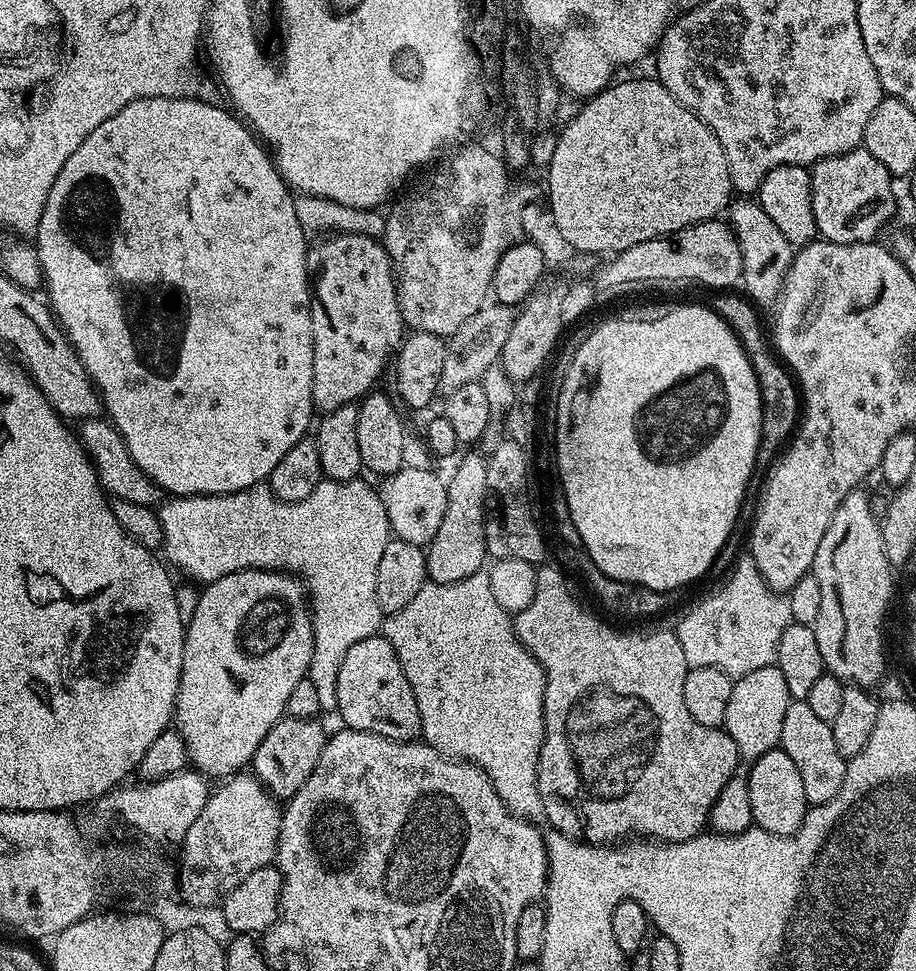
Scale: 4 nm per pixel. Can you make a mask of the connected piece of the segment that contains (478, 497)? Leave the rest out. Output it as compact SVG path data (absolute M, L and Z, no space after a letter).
M479 451L465 452L468 453L455 461L457 464L452 477L450 475L447 477L446 514L442 514L438 534L434 534L434 538L426 546L428 580L434 584L453 584L462 578L470 578L485 567L484 560L486 561L488 556L484 533L484 513L488 503L486 486L488 462Z

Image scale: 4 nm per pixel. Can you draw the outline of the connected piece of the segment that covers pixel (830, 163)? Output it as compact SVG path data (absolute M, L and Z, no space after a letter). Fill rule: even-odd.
M861 146L841 156L822 158L817 164L811 165L810 171L812 173L812 205L814 206L814 222L816 223L817 233L819 233L823 239L829 240L832 244L866 244L875 241L877 237L879 237L876 235L883 230L884 223L896 212L896 196L892 193L894 178L888 173L886 166L882 166L882 162L878 162L878 158L874 158L874 154L870 154Z

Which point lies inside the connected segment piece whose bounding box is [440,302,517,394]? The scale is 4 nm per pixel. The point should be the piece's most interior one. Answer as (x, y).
(477, 344)

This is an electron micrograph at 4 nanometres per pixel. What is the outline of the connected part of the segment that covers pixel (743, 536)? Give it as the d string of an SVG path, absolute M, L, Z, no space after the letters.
M720 290L715 293L716 296L710 300L710 307L720 315L728 325L732 327L733 332L740 339L740 345L748 355L748 361L752 364L756 372L756 381L760 391L760 441L756 451L756 466L752 470L752 479L748 482L748 488L744 491L744 497L740 503L740 516L734 518L734 526L714 562L708 568L708 576L723 577L731 569L741 555L746 541L750 536L750 525L756 518L756 509L760 507L760 498L764 494L764 484L766 473L776 463L781 455L782 449L791 441L798 428L798 421L802 416L802 393L794 379L793 373L778 359L777 353L770 347L769 337L760 329L760 316L755 312L753 301L745 298L743 295L731 296L733 293L728 290Z

